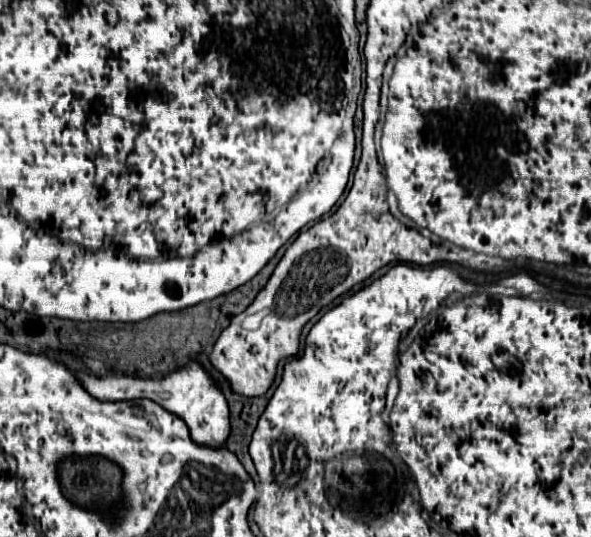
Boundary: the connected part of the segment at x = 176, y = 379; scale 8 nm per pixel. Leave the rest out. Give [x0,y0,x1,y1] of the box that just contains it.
[75,361,231,449]

